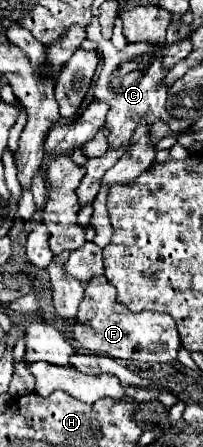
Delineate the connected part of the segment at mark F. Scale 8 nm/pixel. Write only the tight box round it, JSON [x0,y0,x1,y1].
[73,276,181,362]

